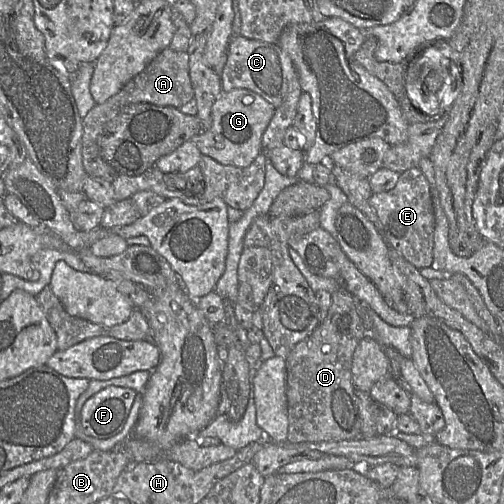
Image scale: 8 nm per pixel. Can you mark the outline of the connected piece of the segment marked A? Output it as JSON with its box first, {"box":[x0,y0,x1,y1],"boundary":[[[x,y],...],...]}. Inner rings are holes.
{"box":[82,47,194,183],"boundary":[[[170,47],[162,50],[147,67],[131,79],[118,93],[102,104],[95,106],[82,118],[82,162],[86,174],[112,183],[119,175],[116,170],[100,156],[98,137],[107,121],[119,110],[132,103],[150,103],[157,106],[180,108],[194,98],[194,89],[189,73],[188,52],[178,52]]]}

